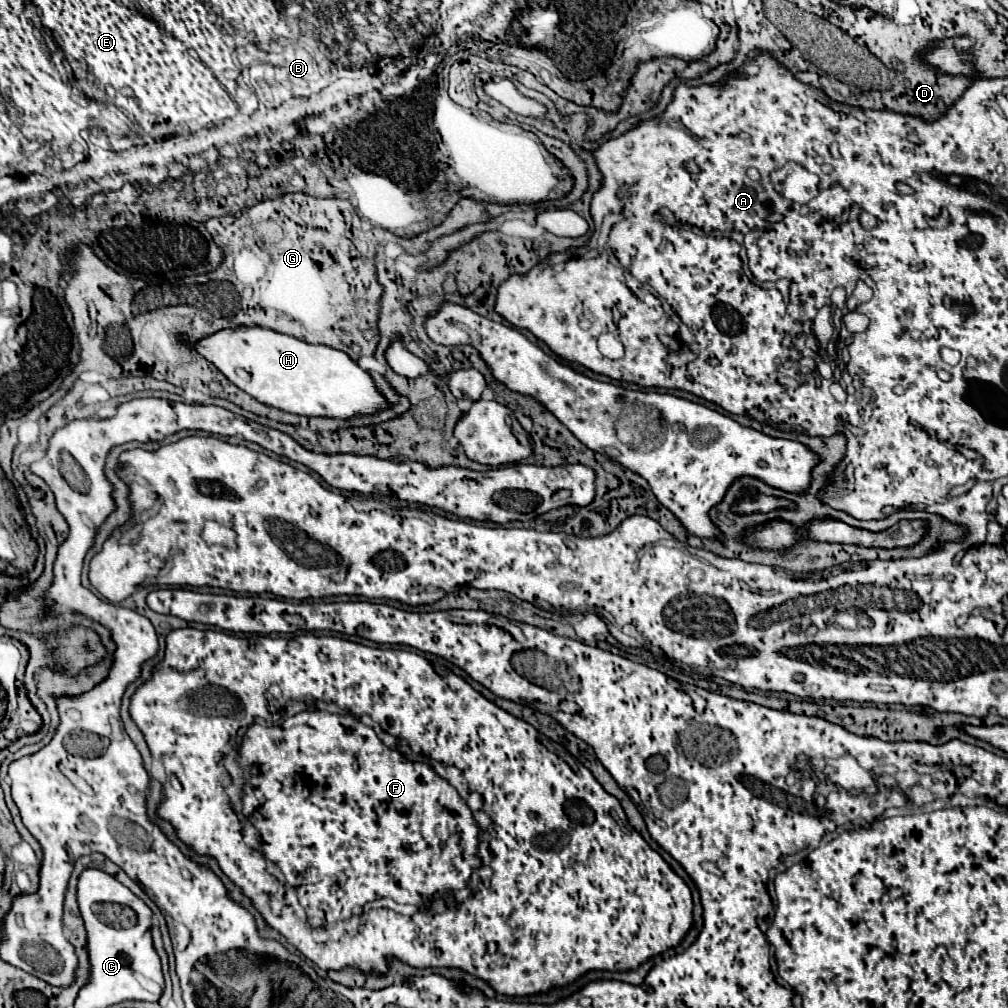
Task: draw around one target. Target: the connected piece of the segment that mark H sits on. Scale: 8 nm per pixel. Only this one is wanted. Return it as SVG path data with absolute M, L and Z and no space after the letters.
M245 324L221 328L197 342L183 342L221 370L237 388L245 390L255 400L285 412L353 418L357 414L375 414L385 408L385 398L377 392L373 378L345 352L329 346L315 346L271 328Z

